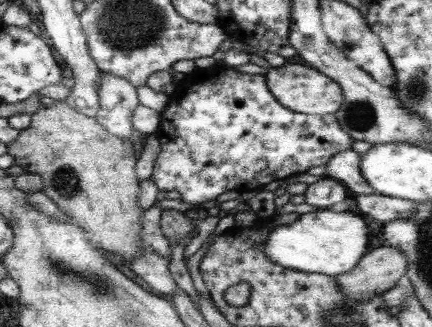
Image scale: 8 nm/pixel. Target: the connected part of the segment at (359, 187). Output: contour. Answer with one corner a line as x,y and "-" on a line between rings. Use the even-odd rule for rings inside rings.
352,149
337,153
327,162
325,177
339,181
349,193
359,195
373,194
373,187
368,185
359,171
360,154

